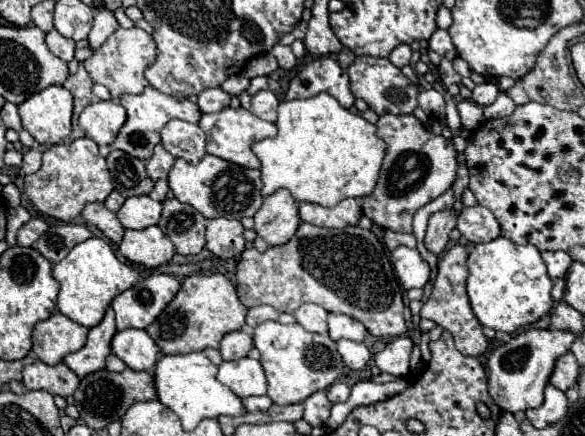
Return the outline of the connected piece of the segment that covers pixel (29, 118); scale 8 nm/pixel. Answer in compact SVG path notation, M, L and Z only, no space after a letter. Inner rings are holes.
M49 86L23 104L19 104L19 116L23 128L45 146L65 144L71 134L73 100L71 92L63 86Z

